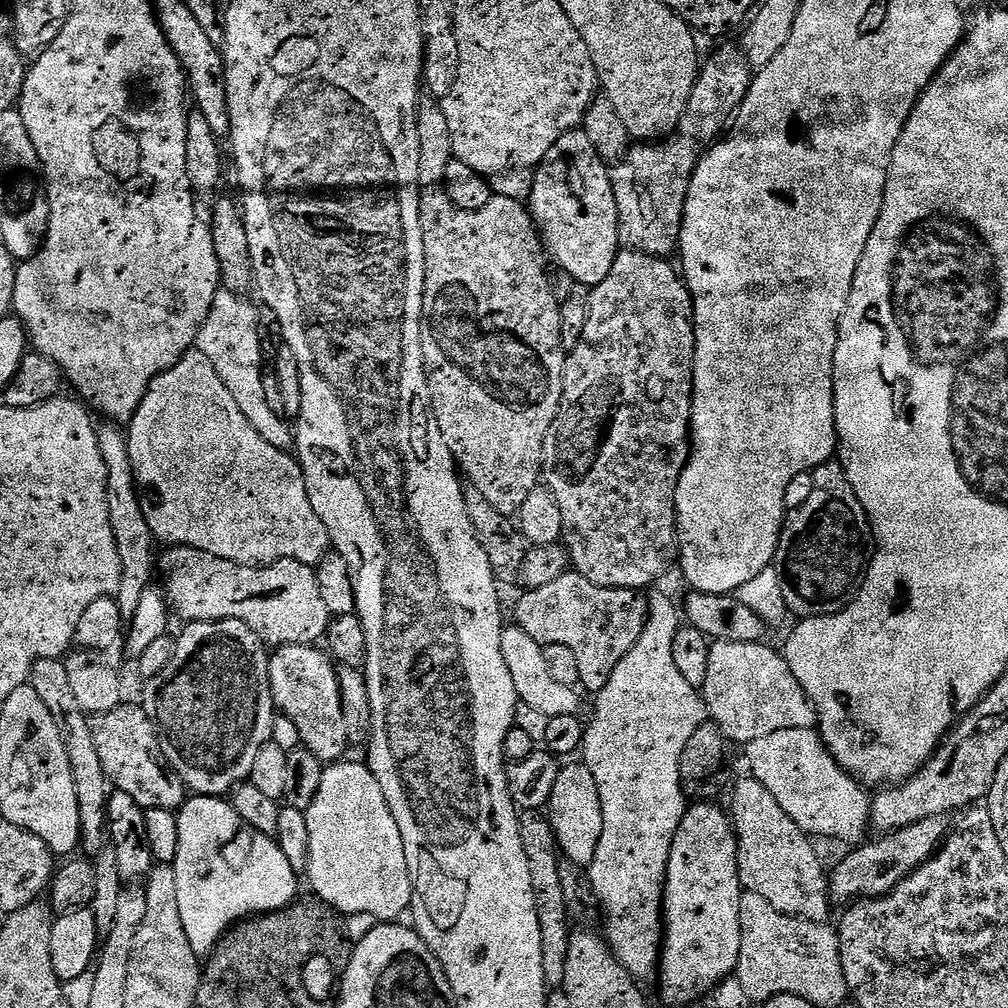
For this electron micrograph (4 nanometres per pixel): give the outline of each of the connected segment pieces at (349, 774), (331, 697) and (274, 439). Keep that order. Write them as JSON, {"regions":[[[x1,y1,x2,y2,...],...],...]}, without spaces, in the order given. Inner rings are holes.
{"regions":[[[336,762,325,767,322,786,318,786,318,798,314,798,306,813,309,826,309,860,306,878,319,899,331,904,337,912,352,916,373,916,376,922,396,922,400,915,413,907,412,875,406,866,406,850,402,846,402,834,378,778,367,763,344,764]],[[281,644,268,657,270,690,276,703,276,711,281,716,290,718,298,726,298,734,303,747,308,748,318,759,325,762,336,762,344,751,350,748,346,734,346,718,342,714,342,694,337,665,327,651,311,644]],[[221,287,214,294,210,314,206,314,206,322,202,322,194,348,210,358,214,370,218,370,218,378,226,382,226,390,230,390,234,402,238,402,238,410,246,414,250,426,254,426,254,430,258,430,258,434,262,434,270,446,288,450,295,443,295,435,289,421,284,416,275,415,266,402,265,387,262,386,266,357,258,342,256,308,248,305,244,299,241,293]]]}

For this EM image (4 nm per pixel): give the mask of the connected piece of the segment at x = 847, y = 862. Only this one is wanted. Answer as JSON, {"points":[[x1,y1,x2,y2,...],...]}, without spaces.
{"points":[[948,816,922,818,922,822,914,822,910,826,900,828,897,832,881,835,880,840,869,839,867,842,853,847,836,865,831,865,828,872,828,898,833,905,847,906,858,900,874,900,878,896,890,894,912,872,919,870,926,861,931,860,940,851,945,840,950,835,950,820]]}

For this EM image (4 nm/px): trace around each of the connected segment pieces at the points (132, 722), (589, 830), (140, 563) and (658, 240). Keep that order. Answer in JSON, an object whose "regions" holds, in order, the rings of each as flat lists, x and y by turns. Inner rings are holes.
{"regions":[[[121,702,114,710,97,712,89,719,90,735,98,749,102,770,106,770,108,783,115,791,130,794,145,810,157,808,176,812,186,799,185,782,172,769,162,750,155,719,139,703,128,703]],[[582,762,565,763,558,774,558,782,554,782,554,790,546,805,548,821,556,835,556,847,563,859,569,864,591,866,596,861,598,838,602,838,602,798,598,798,598,782,594,782,594,774]],[[104,422,97,427,96,437,98,450,102,450,102,458,106,462,108,513,122,566,122,582,115,597,122,610,122,618,125,622,130,622,134,618,134,610,138,610,138,602,142,599,142,594,146,594,146,590,153,583,152,571,155,573,158,568,158,551,156,552,158,541,146,522,146,514,142,514,140,493,136,491,134,470,130,466,130,450,125,429,112,422]],[[739,47,718,49,712,61,709,64,707,61,697,76,690,102,676,131,667,138,629,147,623,161,611,169,620,219,620,243,625,249,661,258,671,257,671,252,673,255,677,251,686,194,694,170,739,112,740,103,752,85,753,75,754,69]]]}

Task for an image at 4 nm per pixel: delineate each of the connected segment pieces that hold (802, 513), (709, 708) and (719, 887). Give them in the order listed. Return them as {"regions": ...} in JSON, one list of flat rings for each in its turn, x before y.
{"regions":[[[833,458,813,468,810,479,812,489,808,497,787,513,774,561,778,578,782,578,786,606,796,618,841,612,859,592,870,563,872,525,839,459]],[[715,641,710,650,710,667,702,689,704,706,711,723,716,724,722,734,733,745,746,746,766,734,778,734,778,730,817,727,816,707,810,702,806,690,794,678,790,666,779,651,767,648,767,643,747,644,746,642]],[[696,802,684,813,682,822,674,834,674,842,670,850,670,862,668,873,664,883,664,939,662,941,662,955,658,965,658,981,660,980,660,992,672,1004,688,1004,699,996,707,997,715,989,717,984,724,983,735,973,738,966,738,958,742,950,742,926,740,925,740,875,738,874,738,854,736,853,736,831,732,828,732,822,727,811,715,808,712,802]]]}

